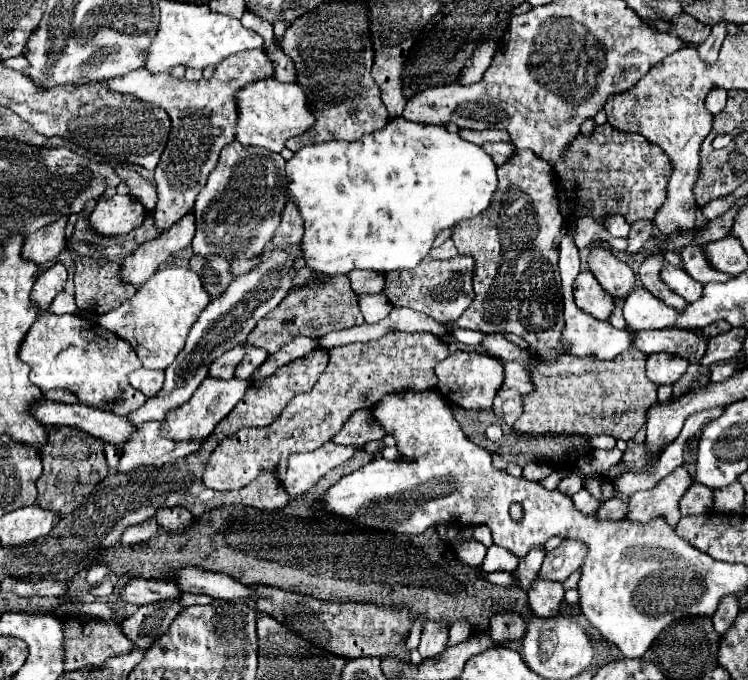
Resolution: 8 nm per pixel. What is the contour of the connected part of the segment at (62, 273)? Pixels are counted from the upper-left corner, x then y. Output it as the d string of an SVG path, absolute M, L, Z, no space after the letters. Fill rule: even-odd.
M55 262L43 274L39 274L39 278L33 284L31 298L35 300L41 312L45 312L53 302L53 298L63 290L65 280L67 280L67 268L61 262Z

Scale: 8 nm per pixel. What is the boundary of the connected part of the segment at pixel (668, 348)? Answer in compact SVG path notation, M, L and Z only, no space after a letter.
M667 328L667 330L645 330L637 332L637 340L633 340L633 348L643 354L653 352L669 352L677 356L685 356L691 364L699 364L707 346L705 336L697 336L687 330Z

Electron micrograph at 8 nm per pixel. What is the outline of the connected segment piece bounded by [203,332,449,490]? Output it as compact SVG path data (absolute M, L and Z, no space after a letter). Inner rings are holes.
M389 332L377 342L331 348L329 366L313 390L295 396L273 424L265 428L241 428L219 442L205 466L203 484L211 490L239 490L263 472L273 472L283 480L291 454L311 452L329 442L339 432L335 426L343 426L355 410L373 408L385 394L435 388L437 376L433 368L447 356L447 342L429 332Z

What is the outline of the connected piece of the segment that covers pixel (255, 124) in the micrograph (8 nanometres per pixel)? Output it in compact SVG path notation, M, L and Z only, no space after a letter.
M275 78L257 80L241 88L241 92L235 94L235 100L239 116L235 136L245 146L261 146L271 152L281 152L289 138L301 136L315 122L313 114L307 108L307 98L295 82L289 84L289 82L279 82Z

